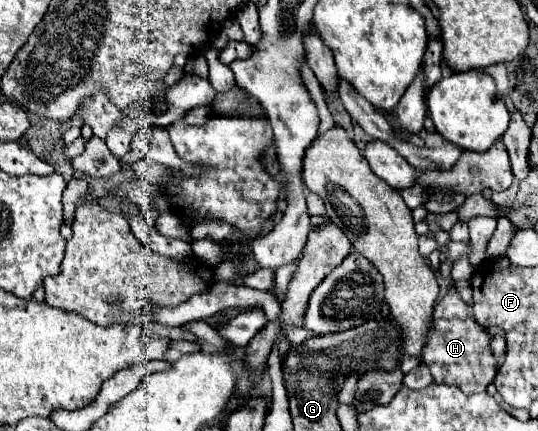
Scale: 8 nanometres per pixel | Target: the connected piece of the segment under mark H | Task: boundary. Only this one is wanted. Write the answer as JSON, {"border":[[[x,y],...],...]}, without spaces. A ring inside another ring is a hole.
{"border":[[[450,288],[448,294],[434,306],[432,326],[426,334],[426,344],[422,350],[422,362],[430,368],[434,382],[454,384],[466,394],[486,392],[488,384],[496,374],[496,358],[490,352],[490,334],[476,324],[472,306],[462,302],[460,294]]]}

